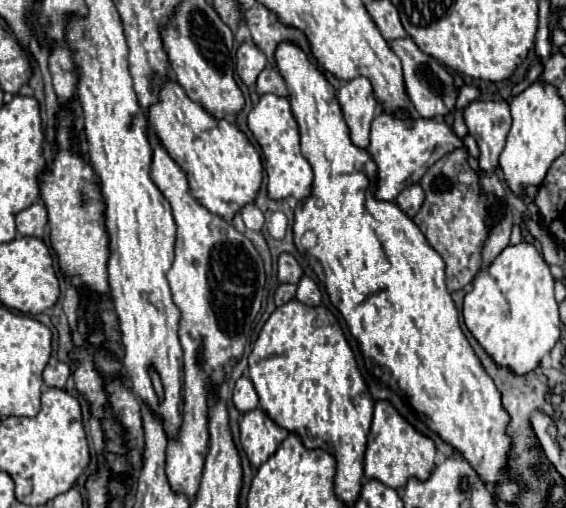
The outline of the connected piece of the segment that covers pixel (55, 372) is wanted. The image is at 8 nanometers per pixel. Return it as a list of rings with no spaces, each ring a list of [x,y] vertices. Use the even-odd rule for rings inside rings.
[[[59,362],[57,366],[47,366],[43,372],[43,382],[49,388],[65,388],[65,382],[69,378],[69,366]]]

